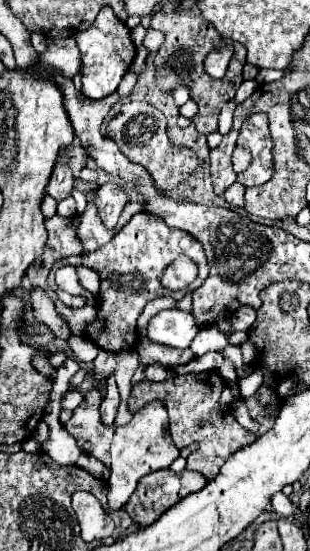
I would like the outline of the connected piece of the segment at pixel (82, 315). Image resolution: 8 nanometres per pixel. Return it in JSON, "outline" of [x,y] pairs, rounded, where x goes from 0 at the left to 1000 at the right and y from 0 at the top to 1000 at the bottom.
{"outline":[[[171,528],[171,550],[184,557],[184,564],[216,579],[235,608],[255,608],[268,612],[274,608],[274,593],[306,579],[306,543],[294,534],[281,534],[281,554],[268,561],[235,561],[235,557],[216,557],[203,546],[184,543],[177,528]]]}

